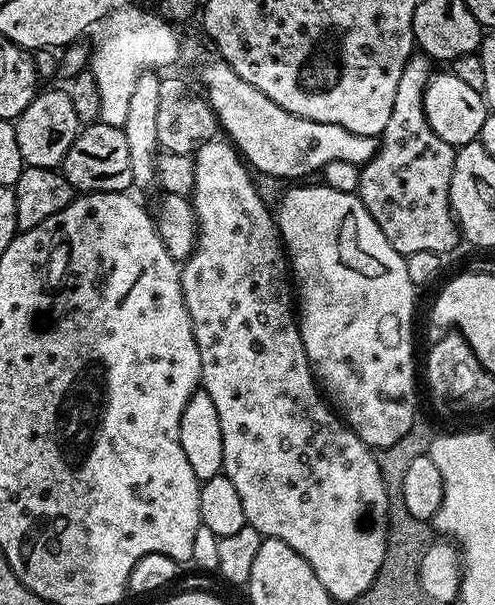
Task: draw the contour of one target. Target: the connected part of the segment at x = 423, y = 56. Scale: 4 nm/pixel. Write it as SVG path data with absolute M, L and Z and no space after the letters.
M413 52L406 67L402 67L402 79L398 79L398 91L394 91L394 111L390 111L390 119L386 122L384 132L378 138L378 148L367 163L360 166L360 187L358 196L366 211L382 227L382 235L386 235L386 243L394 247L394 251L402 254L430 251L447 255L462 238L452 215L450 207L450 175L454 167L456 149L446 143L446 139L438 139L426 119L424 110L424 88L428 85L434 72L434 62L426 53Z

